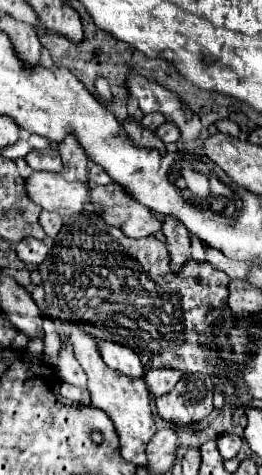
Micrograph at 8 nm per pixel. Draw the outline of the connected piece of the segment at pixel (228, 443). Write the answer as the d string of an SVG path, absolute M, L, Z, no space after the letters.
M220 433L218 439L216 439L216 445L218 445L218 451L224 459L232 459L240 453L242 449L242 439L240 437L234 437L234 435L224 435Z

